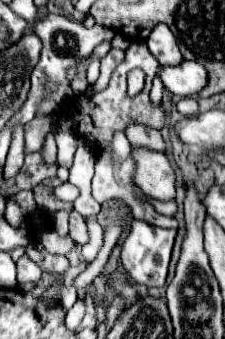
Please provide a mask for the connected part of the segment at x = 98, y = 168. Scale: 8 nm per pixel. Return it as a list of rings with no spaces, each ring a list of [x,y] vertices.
[[[117,132],[113,136],[113,142],[111,142],[111,150],[109,152],[103,152],[101,156],[97,156],[97,162],[95,162],[95,176],[93,176],[93,198],[103,204],[103,202],[109,202],[109,200],[125,200],[125,204],[131,208],[131,214],[133,218],[139,218],[139,220],[145,220],[153,226],[161,226],[161,228],[177,228],[177,220],[171,218],[171,216],[163,216],[159,214],[147,200],[143,200],[143,196],[137,192],[135,188],[135,182],[133,182],[133,156],[131,156],[131,144],[129,140],[125,138],[123,132]]]

